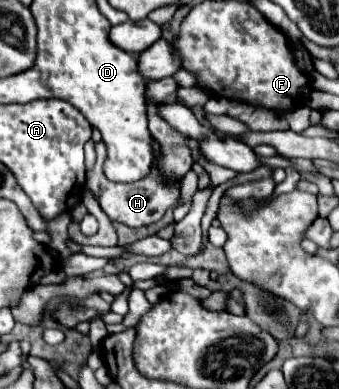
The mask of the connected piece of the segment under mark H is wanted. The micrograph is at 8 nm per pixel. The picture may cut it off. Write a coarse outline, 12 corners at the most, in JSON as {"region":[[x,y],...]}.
{"region":[[152,139],[150,173],[134,183],[104,175],[106,145],[86,187],[104,213],[124,225],[152,225],[178,203],[180,183],[160,169]]}

